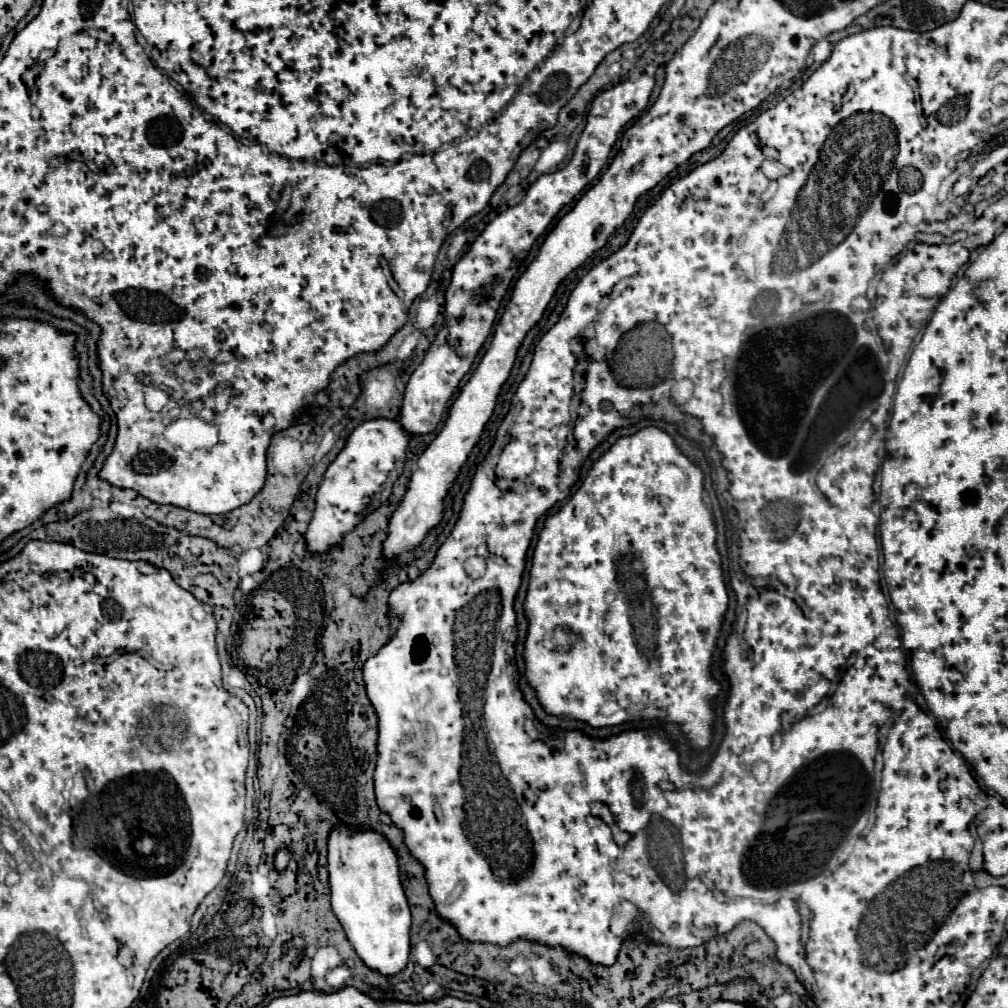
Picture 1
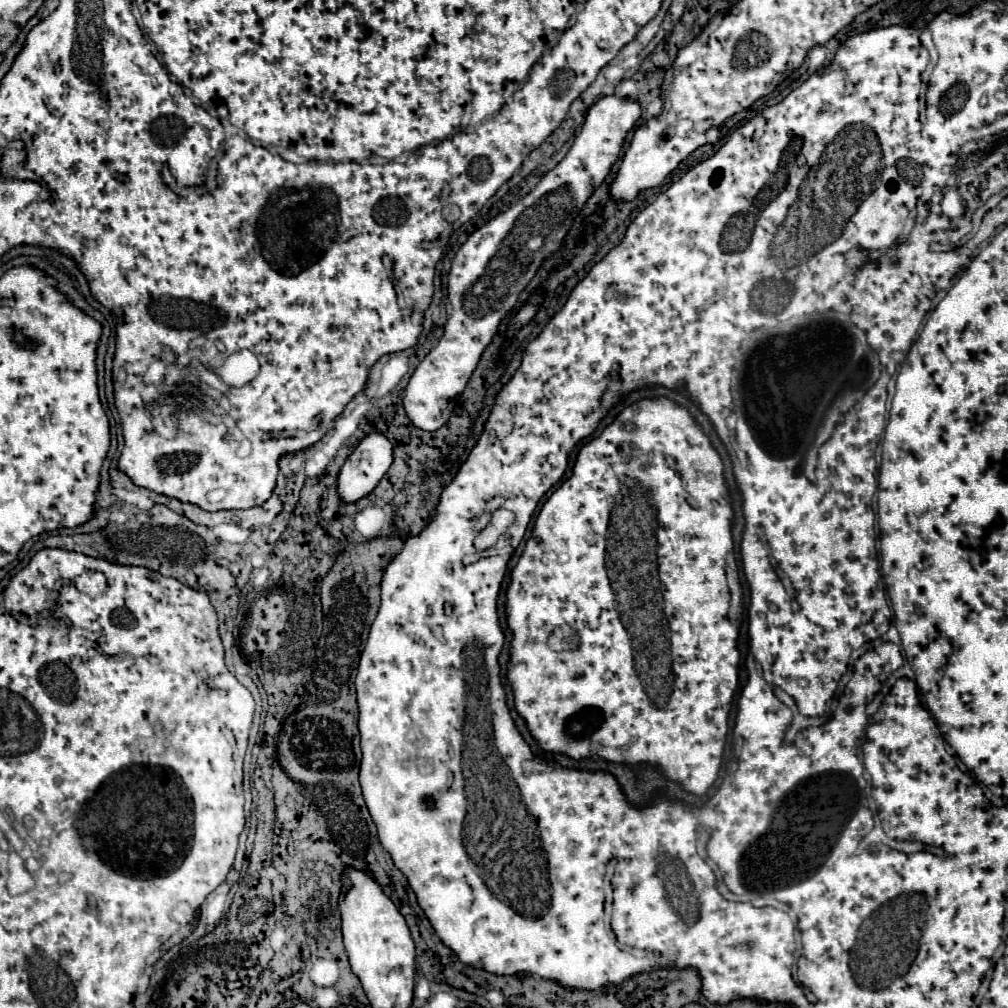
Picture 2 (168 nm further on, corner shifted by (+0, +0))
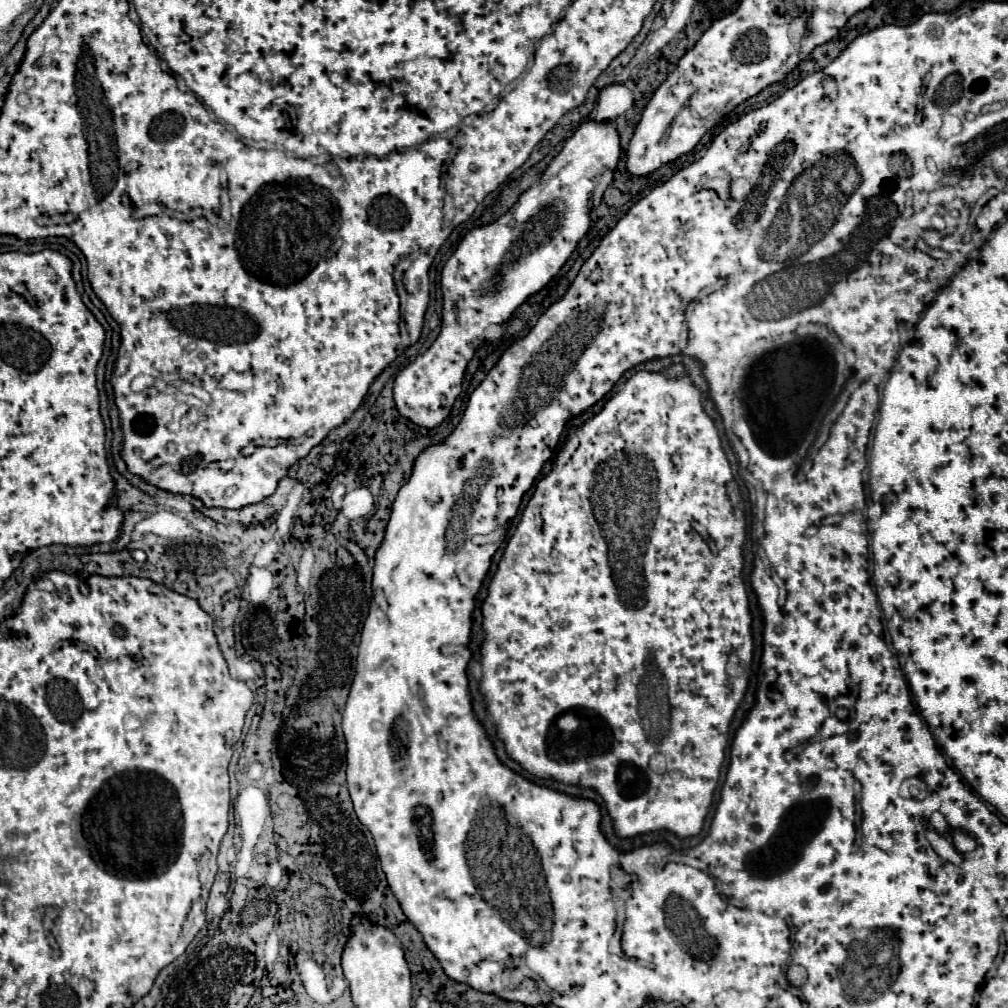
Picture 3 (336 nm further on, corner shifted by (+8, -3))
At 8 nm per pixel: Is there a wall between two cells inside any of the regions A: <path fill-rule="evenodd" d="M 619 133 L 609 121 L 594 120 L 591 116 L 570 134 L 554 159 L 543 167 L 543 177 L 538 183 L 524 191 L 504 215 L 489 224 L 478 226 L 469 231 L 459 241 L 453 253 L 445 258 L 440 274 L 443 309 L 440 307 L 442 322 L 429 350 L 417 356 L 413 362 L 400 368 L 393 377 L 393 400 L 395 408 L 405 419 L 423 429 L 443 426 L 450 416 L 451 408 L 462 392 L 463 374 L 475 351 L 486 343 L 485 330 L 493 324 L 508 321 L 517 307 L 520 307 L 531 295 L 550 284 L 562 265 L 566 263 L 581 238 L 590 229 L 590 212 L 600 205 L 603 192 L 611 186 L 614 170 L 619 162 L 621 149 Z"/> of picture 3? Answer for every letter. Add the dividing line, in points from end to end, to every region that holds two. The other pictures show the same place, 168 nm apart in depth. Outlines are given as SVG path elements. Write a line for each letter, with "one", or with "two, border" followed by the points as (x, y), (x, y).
A: one

